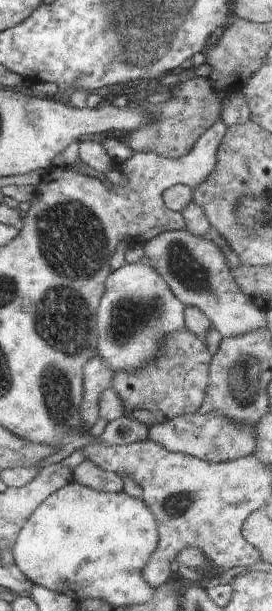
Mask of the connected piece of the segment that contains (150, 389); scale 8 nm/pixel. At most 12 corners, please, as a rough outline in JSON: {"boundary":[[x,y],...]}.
{"boundary":[[185,327],[111,386],[149,428],[199,412],[212,355]]}

